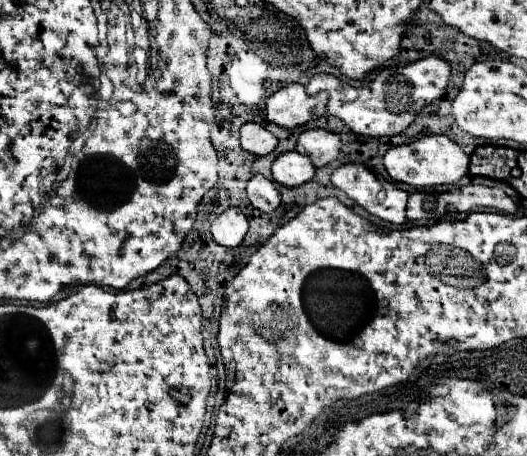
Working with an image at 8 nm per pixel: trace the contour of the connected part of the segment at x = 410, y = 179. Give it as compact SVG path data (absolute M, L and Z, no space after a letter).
M432 134L432 136L424 136L420 140L414 140L410 144L390 148L384 156L384 166L392 180L404 182L404 184L410 184L416 188L424 188L424 186L458 182L462 176L468 174L470 156L466 156L462 152L462 148L458 144L454 144L448 136Z

